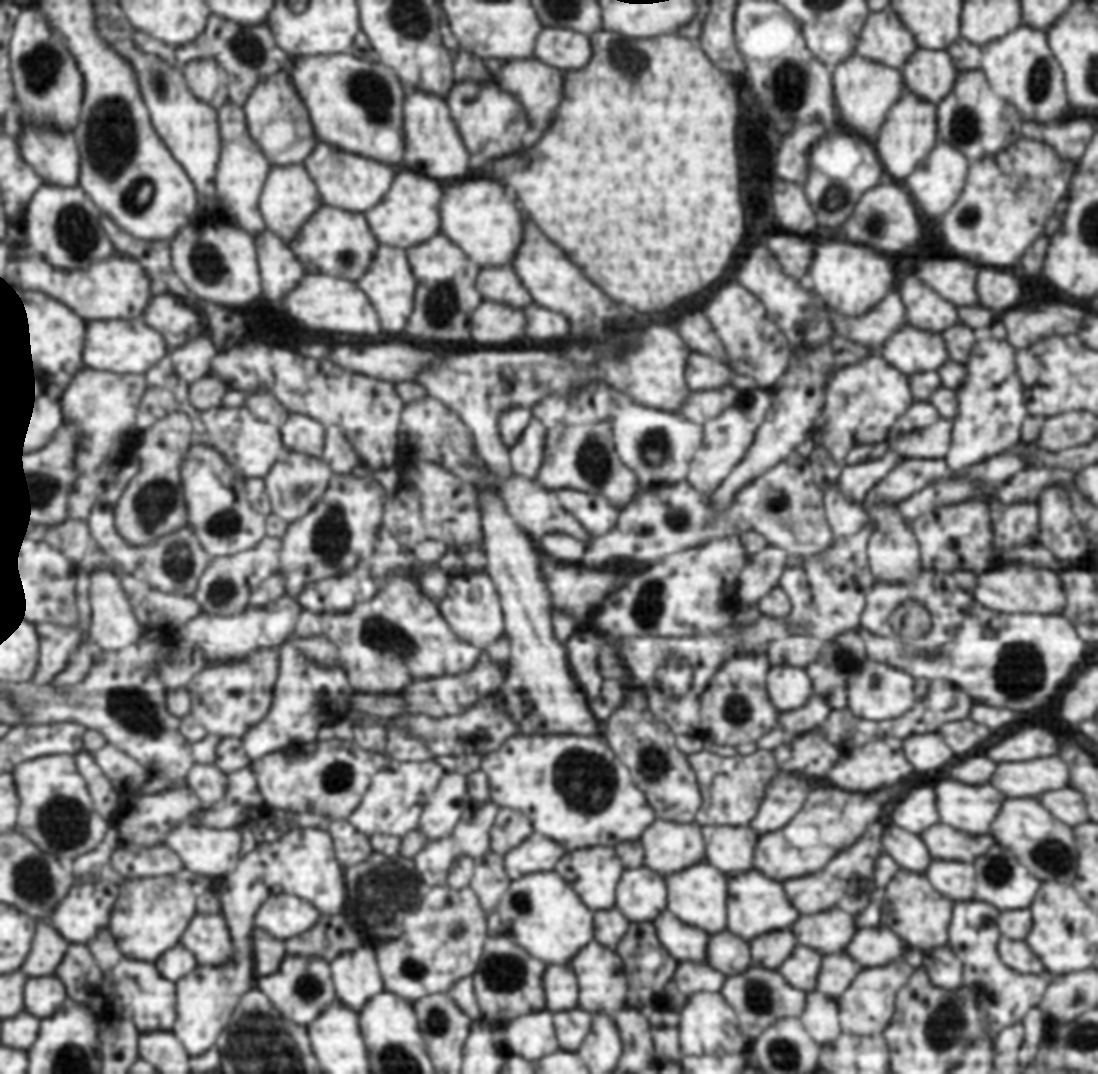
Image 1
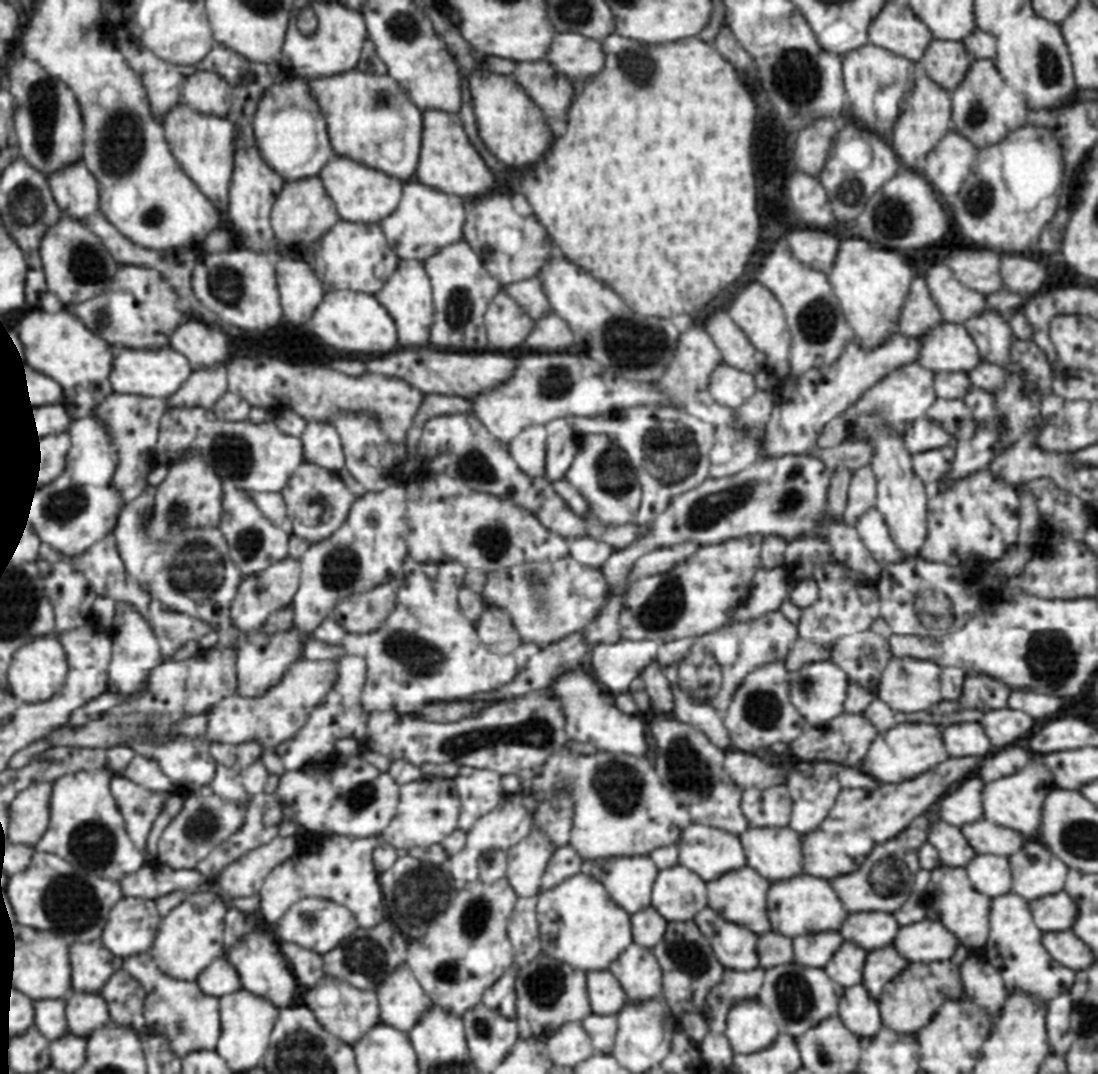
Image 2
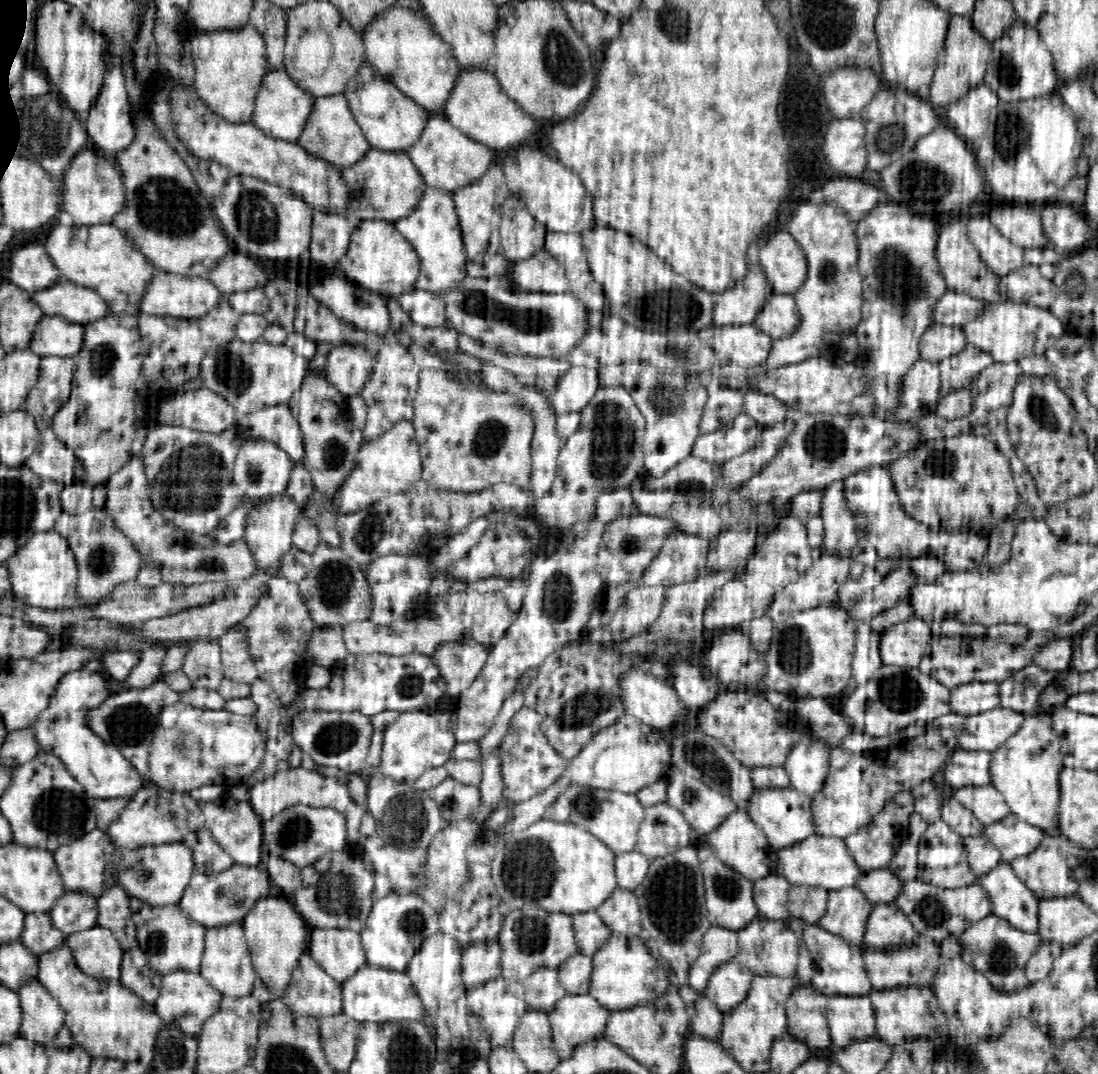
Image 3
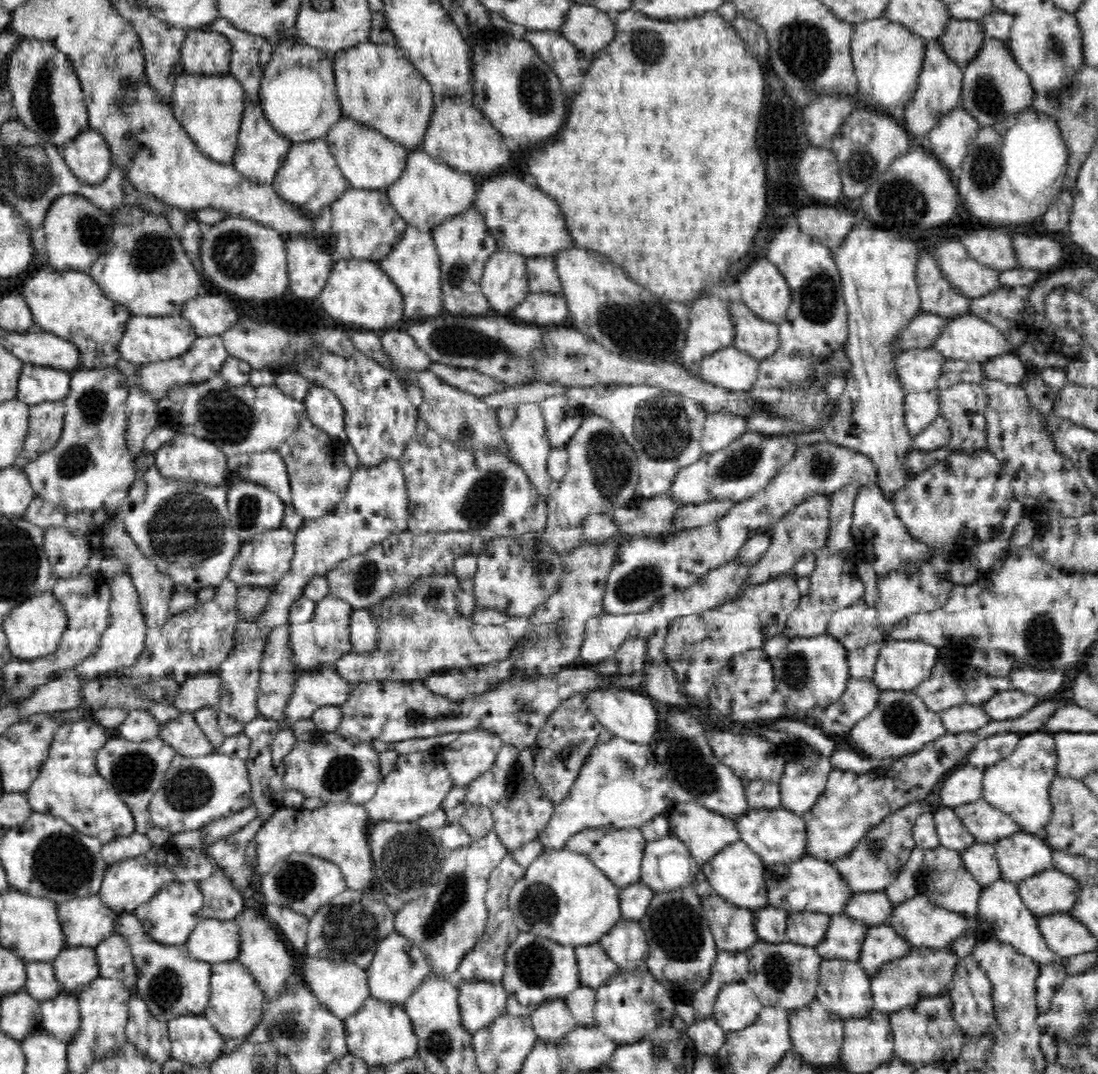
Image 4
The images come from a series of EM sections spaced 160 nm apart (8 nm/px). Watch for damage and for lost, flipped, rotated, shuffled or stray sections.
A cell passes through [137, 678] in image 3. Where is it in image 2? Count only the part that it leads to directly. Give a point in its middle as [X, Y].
[144, 771]

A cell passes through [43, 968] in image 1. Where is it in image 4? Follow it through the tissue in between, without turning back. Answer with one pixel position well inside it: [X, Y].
[84, 922]

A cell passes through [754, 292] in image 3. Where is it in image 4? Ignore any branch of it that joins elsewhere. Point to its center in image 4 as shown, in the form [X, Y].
[711, 328]

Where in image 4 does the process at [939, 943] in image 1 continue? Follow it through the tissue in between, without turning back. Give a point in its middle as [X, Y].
[944, 881]

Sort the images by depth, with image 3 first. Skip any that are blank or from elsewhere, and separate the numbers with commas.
3, 4, 2, 1

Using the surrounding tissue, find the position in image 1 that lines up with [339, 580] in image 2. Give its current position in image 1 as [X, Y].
[318, 563]

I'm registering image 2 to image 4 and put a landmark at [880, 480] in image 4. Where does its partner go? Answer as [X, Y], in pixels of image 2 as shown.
[886, 498]

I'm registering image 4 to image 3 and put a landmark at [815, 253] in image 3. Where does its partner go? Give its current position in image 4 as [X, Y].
[804, 275]

